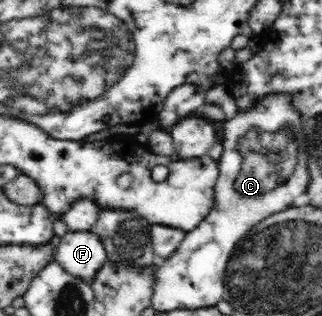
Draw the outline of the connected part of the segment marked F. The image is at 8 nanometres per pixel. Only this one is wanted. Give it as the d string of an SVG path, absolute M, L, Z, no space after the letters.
M68 231L56 239L55 250L53 259L66 272L89 284L103 263L107 262L101 238L93 231Z

